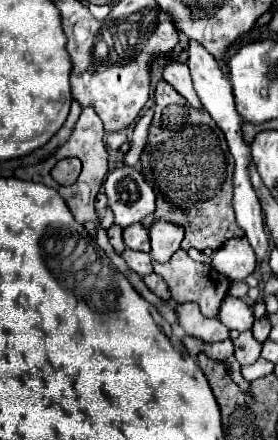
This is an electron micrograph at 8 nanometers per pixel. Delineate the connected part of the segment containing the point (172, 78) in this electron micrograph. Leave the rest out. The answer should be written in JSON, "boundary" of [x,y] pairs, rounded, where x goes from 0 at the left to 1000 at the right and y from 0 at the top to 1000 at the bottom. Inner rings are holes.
{"boundary":[[[615,145],[586,159],[586,177],[651,214],[673,223],[673,232],[701,245],[701,250],[723,250],[730,236],[716,227],[716,218],[701,214],[701,200],[694,200],[694,186],[687,186],[687,164],[673,155],[673,145]]]}

